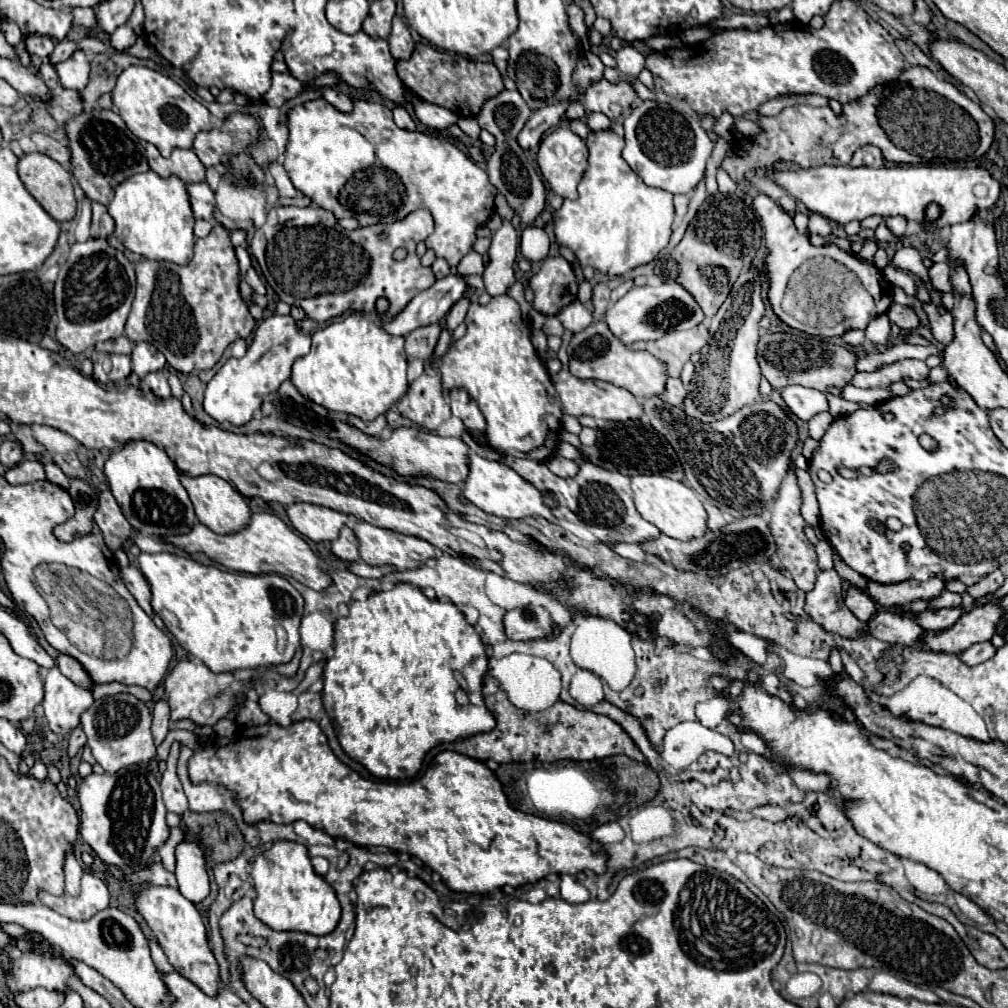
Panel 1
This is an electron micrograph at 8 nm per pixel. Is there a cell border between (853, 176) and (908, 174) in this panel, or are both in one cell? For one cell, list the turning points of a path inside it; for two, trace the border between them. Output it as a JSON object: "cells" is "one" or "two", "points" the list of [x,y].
{"cells":"one","points":[[887,179]]}

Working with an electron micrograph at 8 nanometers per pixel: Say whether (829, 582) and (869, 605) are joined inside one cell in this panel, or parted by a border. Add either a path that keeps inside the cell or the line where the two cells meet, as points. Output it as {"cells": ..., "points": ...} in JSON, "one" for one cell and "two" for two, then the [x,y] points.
{"cells":"two","points":[[845,587],[843,594],[845,604],[848,606],[848,609],[850,609],[850,611],[852,611],[852,613],[861,622],[865,622]]}

